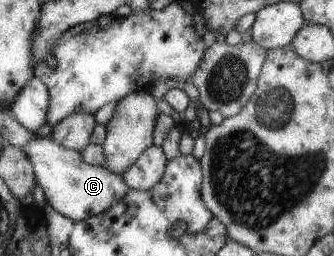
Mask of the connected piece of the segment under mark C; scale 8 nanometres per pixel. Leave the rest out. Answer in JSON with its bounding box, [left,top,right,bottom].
[23,135,131,222]

